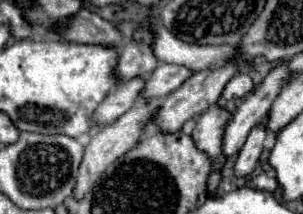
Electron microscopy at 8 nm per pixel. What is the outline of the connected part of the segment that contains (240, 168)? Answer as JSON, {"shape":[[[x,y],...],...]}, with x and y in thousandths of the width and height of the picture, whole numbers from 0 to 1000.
{"shape":[[[845,579],[825,626],[818,626],[818,654],[812,673],[799,682],[792,720],[785,720],[785,748],[779,748],[779,776],[772,776],[772,804],[779,822],[818,822],[845,766],[851,766],[851,738],[865,720],[865,682],[871,682],[871,645],[884,626],[884,598],[878,579]]]}

